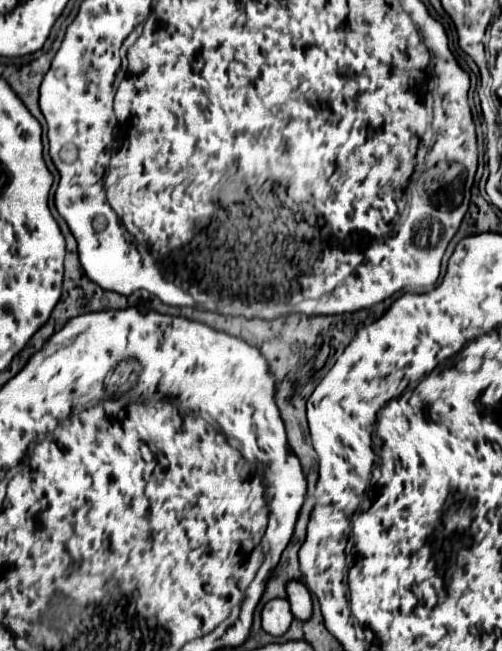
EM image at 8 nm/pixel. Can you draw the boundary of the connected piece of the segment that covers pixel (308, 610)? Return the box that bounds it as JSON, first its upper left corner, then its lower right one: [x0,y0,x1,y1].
[286,580,312,620]

